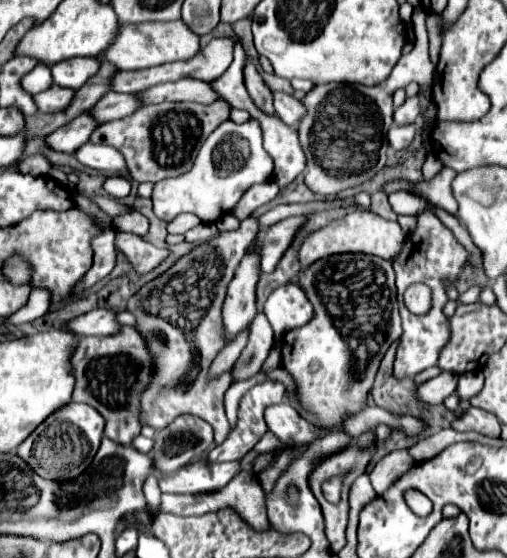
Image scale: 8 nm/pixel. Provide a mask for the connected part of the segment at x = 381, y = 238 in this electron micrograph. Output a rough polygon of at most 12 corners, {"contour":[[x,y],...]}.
{"contour":[[354,210],[310,234],[298,258],[344,252],[394,260],[406,234],[398,222]]}

